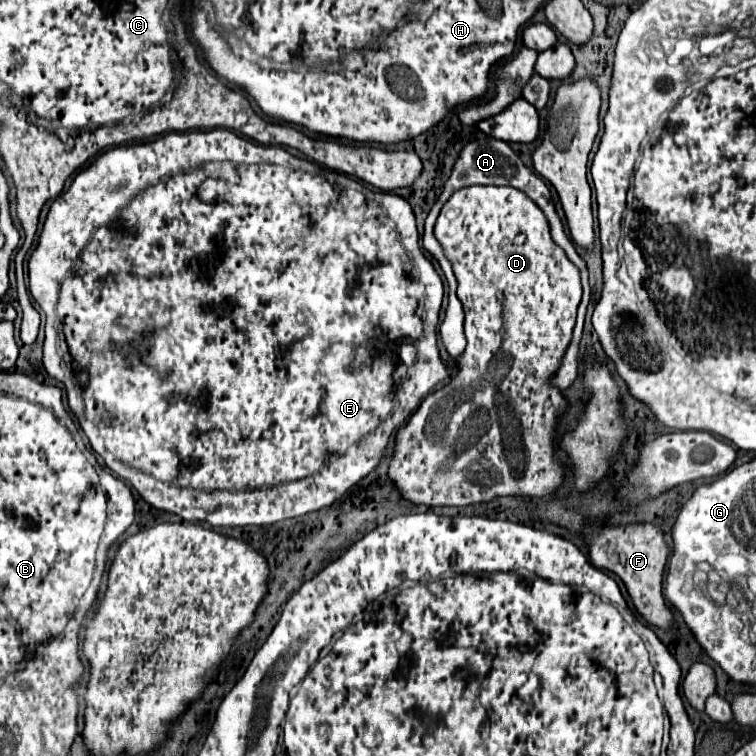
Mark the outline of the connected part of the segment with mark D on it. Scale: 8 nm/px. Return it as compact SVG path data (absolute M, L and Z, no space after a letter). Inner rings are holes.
M463 187L457 189L449 201L443 205L437 223L435 223L435 237L445 249L447 259L453 265L455 277L459 281L457 287L457 297L463 303L465 311L465 337L467 337L467 349L459 357L459 373L457 377L445 385L443 389L431 393L425 397L425 401L419 405L415 415L409 419L409 425L401 427L397 433L397 443L395 443L395 457L391 459L389 465L389 477L401 491L405 499L417 505L457 505L465 507L471 503L483 503L491 501L495 495L529 495L529 497L543 497L547 493L553 493L561 481L563 481L563 465L555 461L553 457L553 445L551 437L557 425L557 415L565 407L565 399L559 393L557 387L549 385L549 377L555 373L555 369L561 363L561 357L571 341L571 331L575 325L575 315L577 315L577 305L581 301L581 281L579 281L579 269L567 259L561 247L557 247L549 235L549 225L543 215L543 211L523 193L517 191L515 187Z

